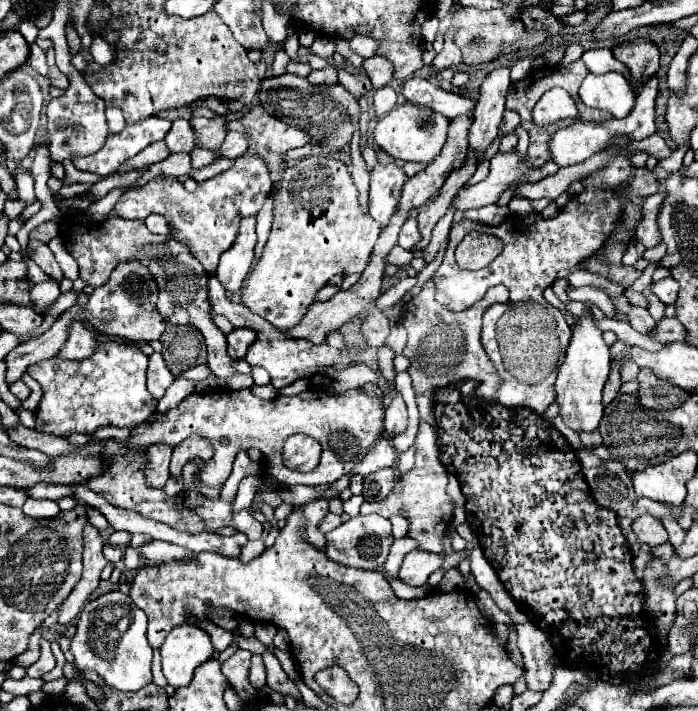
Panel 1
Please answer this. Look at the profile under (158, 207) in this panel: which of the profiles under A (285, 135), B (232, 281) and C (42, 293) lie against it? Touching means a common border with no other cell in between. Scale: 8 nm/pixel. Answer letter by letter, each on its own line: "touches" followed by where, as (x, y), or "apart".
A: touches (265, 164)
B: touches (233, 242)
C: apart

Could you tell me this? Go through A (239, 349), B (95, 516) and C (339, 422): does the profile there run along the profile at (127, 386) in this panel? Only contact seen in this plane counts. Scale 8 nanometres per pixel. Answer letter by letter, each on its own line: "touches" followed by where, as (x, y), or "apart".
A: apart
B: apart
C: touches (141, 423)

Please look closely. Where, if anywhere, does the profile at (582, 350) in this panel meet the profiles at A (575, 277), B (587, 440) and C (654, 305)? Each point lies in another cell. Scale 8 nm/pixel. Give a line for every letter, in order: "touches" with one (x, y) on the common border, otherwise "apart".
A: apart
B: touches (588, 431)
C: apart

